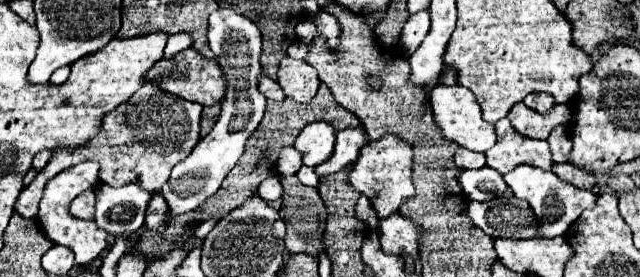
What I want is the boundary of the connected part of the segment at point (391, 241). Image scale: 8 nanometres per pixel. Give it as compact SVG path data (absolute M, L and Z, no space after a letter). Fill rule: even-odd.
M394 212L390 218L380 222L380 232L382 250L386 250L386 254L400 258L410 256L412 260L418 258L418 228L408 222L408 218Z

